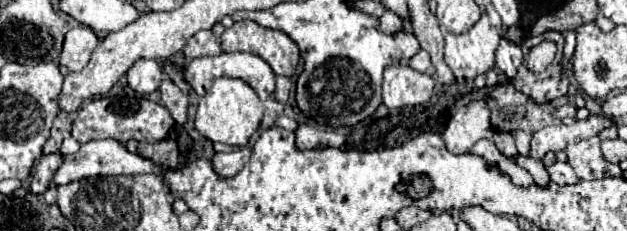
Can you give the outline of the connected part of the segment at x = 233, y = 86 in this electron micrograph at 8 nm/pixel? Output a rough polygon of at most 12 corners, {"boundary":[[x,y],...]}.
{"boundary":[[218,78],[194,123],[212,142],[246,146],[264,106],[246,82]]}

